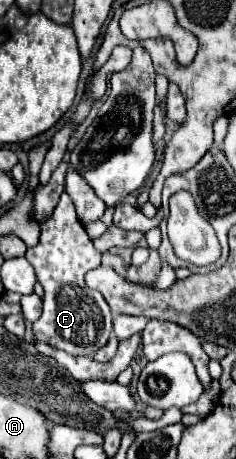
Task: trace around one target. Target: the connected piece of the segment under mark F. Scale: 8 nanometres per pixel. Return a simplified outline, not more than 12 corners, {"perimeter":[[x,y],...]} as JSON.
{"perimeter":[[68,194],[26,260],[44,286],[34,336],[94,356],[110,308],[84,274],[100,264]]}

